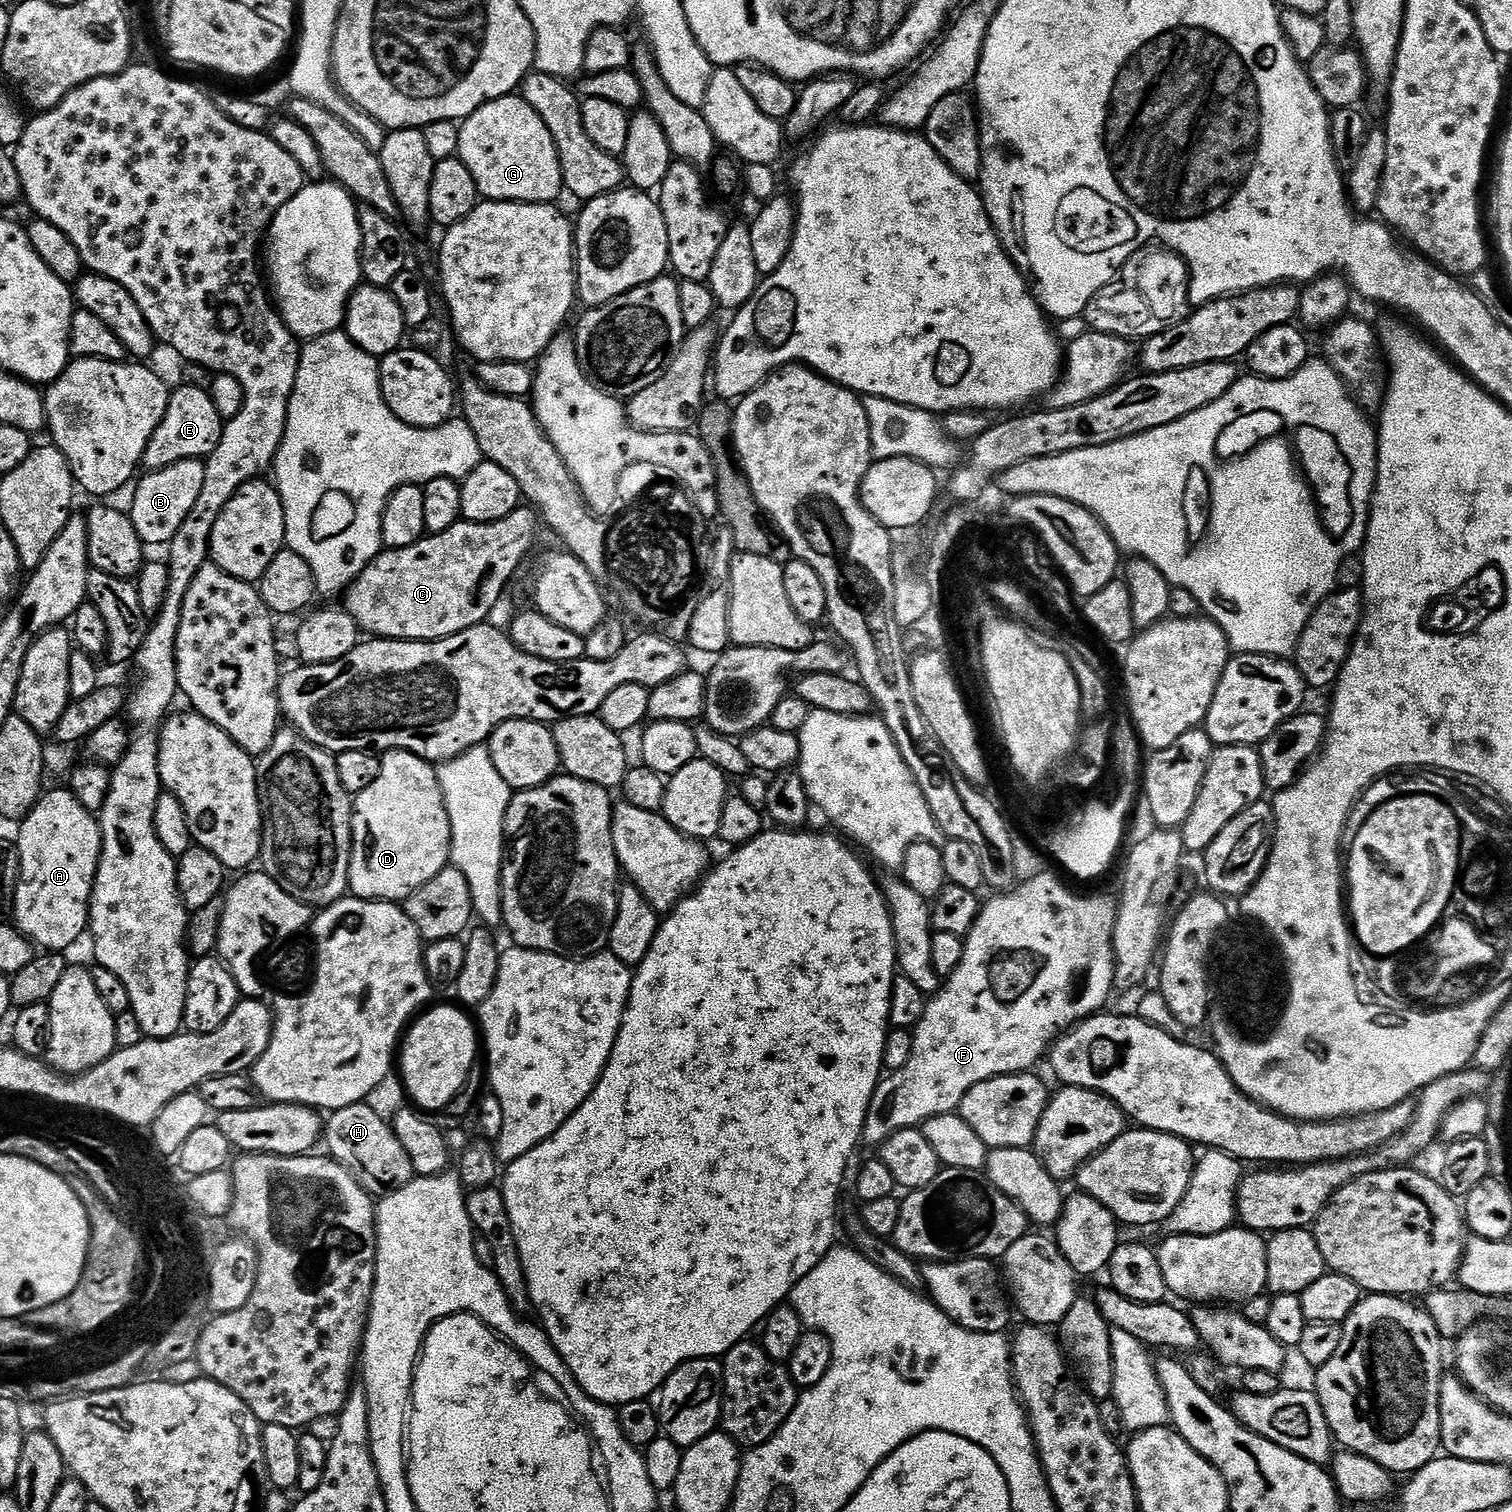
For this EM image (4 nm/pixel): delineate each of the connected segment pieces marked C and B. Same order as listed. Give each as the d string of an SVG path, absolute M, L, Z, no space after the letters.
M521 506L506 518L475 524L461 519L450 530L425 535L405 548L388 548L367 564L343 593L342 604L365 633L390 640L441 640L489 619L512 575L528 556L536 531L542 528L537 509Z
M200 458L174 462L165 468L149 471L148 476L141 475L135 485L136 493L132 496L130 515L132 524L138 530L145 545L167 545L178 534L178 526L186 522L186 514L194 510L194 502L198 502L198 494L202 494L202 482L206 482L205 461Z

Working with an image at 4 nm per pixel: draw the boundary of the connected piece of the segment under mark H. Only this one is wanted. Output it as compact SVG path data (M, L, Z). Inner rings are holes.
M361 1102L335 1109L329 1115L332 1117L327 1117L322 1136L326 1144L328 1140L329 1149L327 1148L327 1151L335 1159L341 1162L351 1162L361 1173L364 1171L370 1179L385 1184L385 1189L395 1190L413 1180L416 1176L415 1168L412 1165L410 1154L395 1132L393 1125L387 1119L384 1121L370 1105L371 1103Z

